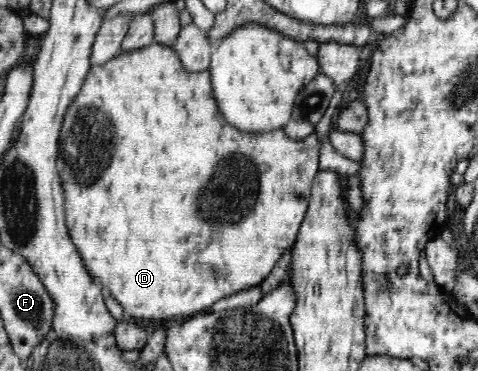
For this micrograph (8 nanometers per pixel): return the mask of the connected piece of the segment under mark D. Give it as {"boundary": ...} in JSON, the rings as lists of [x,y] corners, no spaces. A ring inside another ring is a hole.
{"boundary":[[[156,42],[133,52],[120,51],[108,63],[88,70],[81,93],[78,93],[77,99],[74,99],[73,104],[69,106],[65,120],[62,121],[57,168],[65,197],[67,230],[91,279],[110,291],[111,296],[123,307],[128,320],[176,320],[182,318],[182,315],[186,315],[188,319],[188,315],[199,315],[200,311],[212,307],[218,300],[234,295],[238,291],[260,286],[284,250],[292,248],[296,243],[301,223],[305,218],[311,187],[315,175],[321,170],[318,166],[320,165],[318,132],[314,131],[303,140],[294,141],[283,129],[247,135],[232,128],[220,115],[218,105],[215,104],[210,76],[208,69],[198,73],[187,72],[173,47],[166,47]],[[238,225],[242,227],[242,231],[232,233],[232,227]]]}

